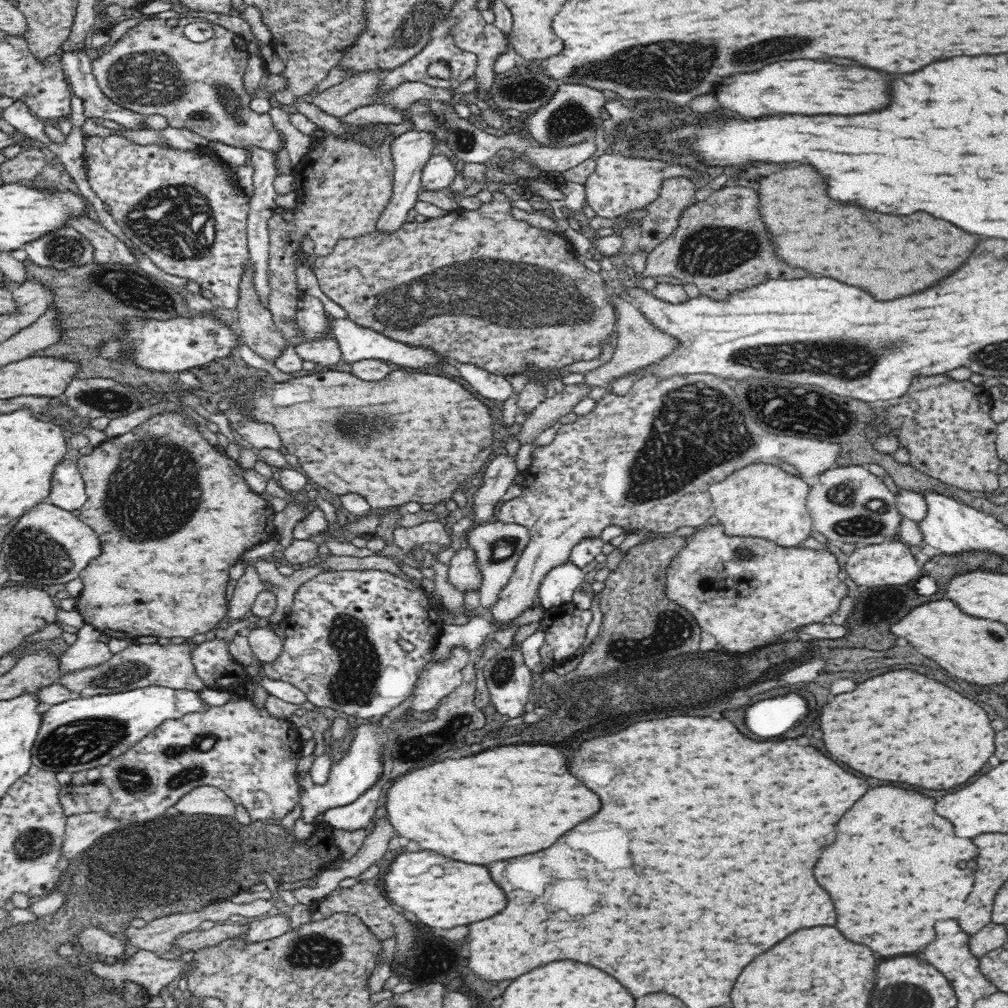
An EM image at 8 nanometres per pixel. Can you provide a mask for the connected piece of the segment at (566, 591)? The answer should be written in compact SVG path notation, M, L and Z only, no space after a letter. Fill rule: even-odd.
M570 560L552 568L541 580L538 597L545 608L559 607L572 600L572 594L585 581L585 574Z

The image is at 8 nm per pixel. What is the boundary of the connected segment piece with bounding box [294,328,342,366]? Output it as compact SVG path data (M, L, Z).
M331 328L327 330L326 339L302 343L294 347L294 353L306 362L314 362L316 366L336 364L342 356L340 345L334 339Z

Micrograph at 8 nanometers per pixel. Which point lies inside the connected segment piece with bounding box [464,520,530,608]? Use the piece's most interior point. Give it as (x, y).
(498, 545)

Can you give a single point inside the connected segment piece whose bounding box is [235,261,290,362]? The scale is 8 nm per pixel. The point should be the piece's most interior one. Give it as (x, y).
(256, 324)

